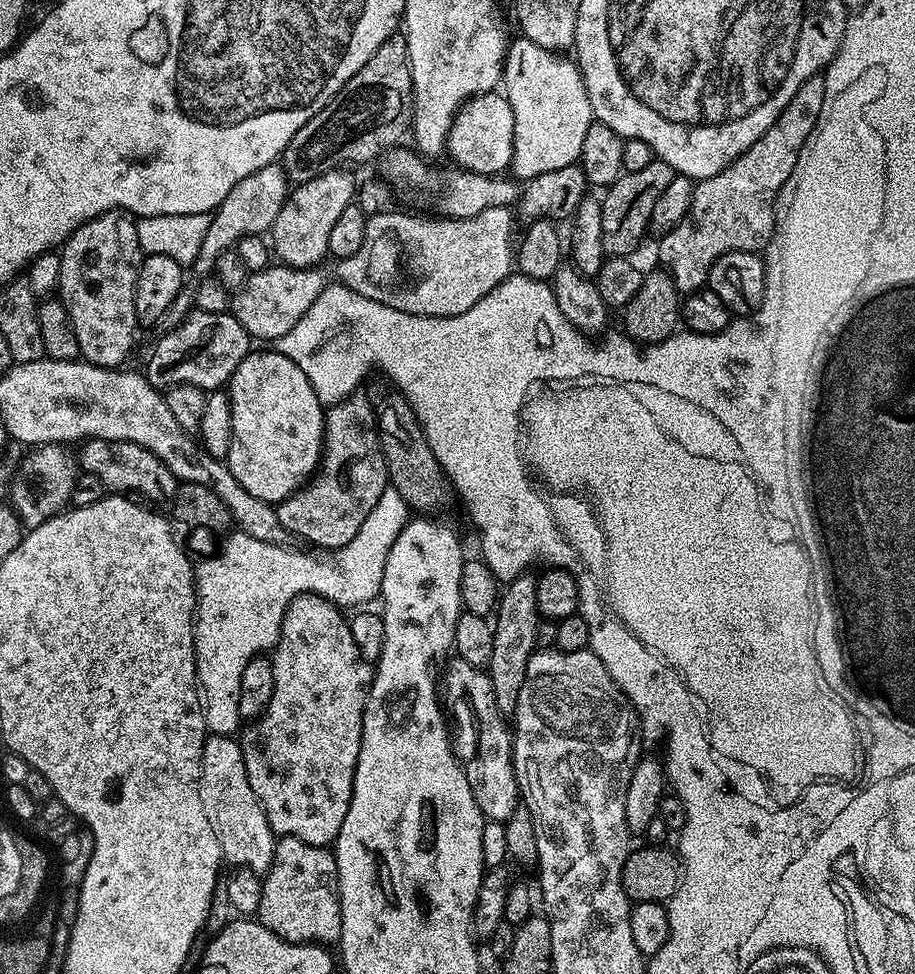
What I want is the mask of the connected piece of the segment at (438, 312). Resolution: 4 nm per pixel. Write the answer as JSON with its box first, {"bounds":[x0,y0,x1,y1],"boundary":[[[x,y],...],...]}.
{"bounds":[334,208,518,316],"boundary":[[[512,208],[482,210],[482,214],[474,214],[474,218],[461,220],[431,220],[428,216],[388,211],[371,213],[366,222],[366,238],[362,238],[362,247],[355,254],[350,254],[350,258],[336,260],[334,264],[335,279],[362,294],[362,298],[374,298],[374,302],[382,302],[382,306],[394,306],[394,310],[415,316],[457,316],[470,310],[474,302],[486,298],[490,290],[494,290],[507,276],[513,275],[516,258],[514,237],[517,235],[518,220]]]}

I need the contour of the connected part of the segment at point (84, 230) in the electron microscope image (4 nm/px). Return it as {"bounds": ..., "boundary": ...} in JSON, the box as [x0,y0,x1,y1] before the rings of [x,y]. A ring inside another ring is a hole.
{"bounds":[58,211,142,369],"boundary":[[[123,211],[104,212],[98,218],[94,218],[90,222],[86,222],[82,226],[78,226],[78,230],[74,230],[74,234],[69,240],[64,241],[59,249],[60,254],[60,283],[58,285],[58,298],[66,306],[66,314],[70,314],[70,326],[74,326],[74,338],[78,338],[78,346],[80,347],[80,355],[87,363],[96,364],[99,368],[119,369],[132,352],[132,343],[136,340],[136,328],[138,329],[138,321],[136,318],[136,307],[134,306],[134,298],[136,297],[136,275],[140,269],[140,261],[142,253],[140,243],[138,242],[138,230],[136,229],[136,220],[131,215],[125,214]]]}

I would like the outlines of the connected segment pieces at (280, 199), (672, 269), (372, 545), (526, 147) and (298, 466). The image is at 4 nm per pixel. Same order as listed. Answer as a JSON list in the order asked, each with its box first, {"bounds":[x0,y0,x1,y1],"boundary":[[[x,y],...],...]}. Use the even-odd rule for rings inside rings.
[{"bounds":[191,163,289,277],"boundary":[[[279,163],[262,166],[262,170],[254,170],[254,174],[242,178],[242,182],[226,194],[220,207],[211,213],[210,230],[206,230],[206,238],[202,238],[202,250],[198,250],[198,258],[191,264],[191,271],[196,271],[197,277],[209,275],[223,252],[235,249],[239,240],[267,233],[278,218],[278,210],[282,210],[289,191],[288,176]]]},{"bounds":[658,74,825,294],"boundary":[[[817,74],[802,82],[802,86],[798,86],[798,94],[794,94],[786,110],[778,114],[774,126],[770,126],[770,130],[766,130],[750,150],[730,162],[726,170],[699,181],[693,187],[686,218],[658,240],[660,260],[665,264],[661,265],[679,292],[687,294],[705,287],[714,262],[718,262],[722,254],[759,253],[767,248],[776,229],[776,199],[782,186],[786,186],[786,178],[794,174],[798,154],[814,130],[818,114],[822,114],[825,98],[823,75]]]},{"bounds":[192,486,409,737],"boundary":[[[389,486],[382,490],[378,506],[366,514],[366,522],[362,522],[358,534],[350,538],[346,547],[329,555],[332,556],[329,560],[311,551],[283,548],[283,543],[259,541],[232,530],[223,537],[215,554],[203,557],[195,565],[196,618],[192,633],[196,647],[196,683],[200,690],[200,709],[204,711],[204,727],[211,735],[235,737],[241,731],[242,670],[246,670],[254,657],[275,649],[284,615],[293,600],[299,596],[321,596],[344,610],[371,605],[368,603],[380,594],[386,554],[390,554],[390,546],[394,546],[394,540],[402,534],[409,519],[409,504],[398,490]]]},{"bounds":[502,38,594,182],"boundary":[[[523,38],[513,39],[504,56],[502,95],[508,99],[510,110],[514,112],[514,150],[510,172],[517,181],[527,182],[538,174],[550,174],[550,170],[562,170],[562,166],[570,166],[579,161],[582,141],[586,138],[586,130],[590,130],[594,123],[594,117],[584,79],[575,59],[546,50]]]},{"bounds":[226,350,325,505],"boundary":[[[275,350],[249,352],[242,362],[238,362],[238,370],[228,379],[226,391],[232,411],[232,441],[226,457],[227,466],[243,490],[270,505],[281,504],[303,488],[320,466],[324,451],[325,405],[320,403],[318,394],[314,394],[314,386],[310,386],[306,374],[302,374],[290,358]]]}]

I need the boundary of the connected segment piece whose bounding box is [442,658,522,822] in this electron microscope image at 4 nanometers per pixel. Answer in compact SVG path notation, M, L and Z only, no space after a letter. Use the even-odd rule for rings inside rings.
M459 658L453 661L448 673L442 676L442 700L445 705L457 704L464 712L472 711L472 716L476 719L476 757L473 758L472 765L467 765L468 781L485 821L503 822L522 804L516 771L512 765L513 733L509 721L494 702L494 686L487 671L470 666Z

